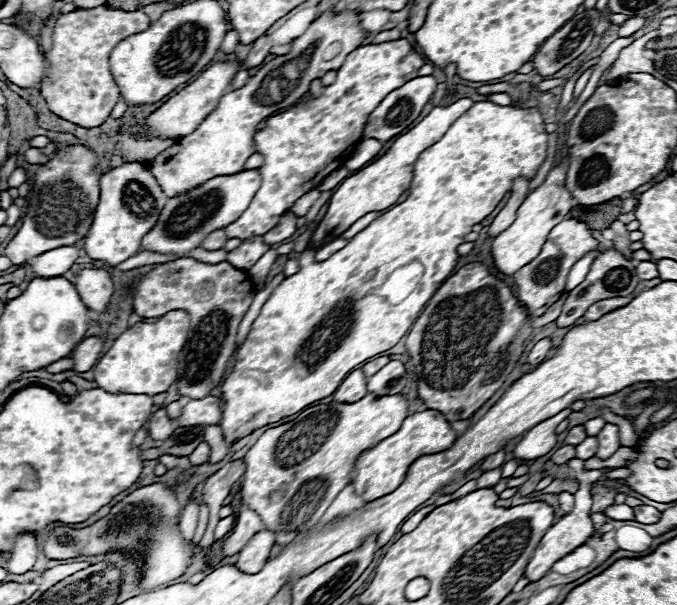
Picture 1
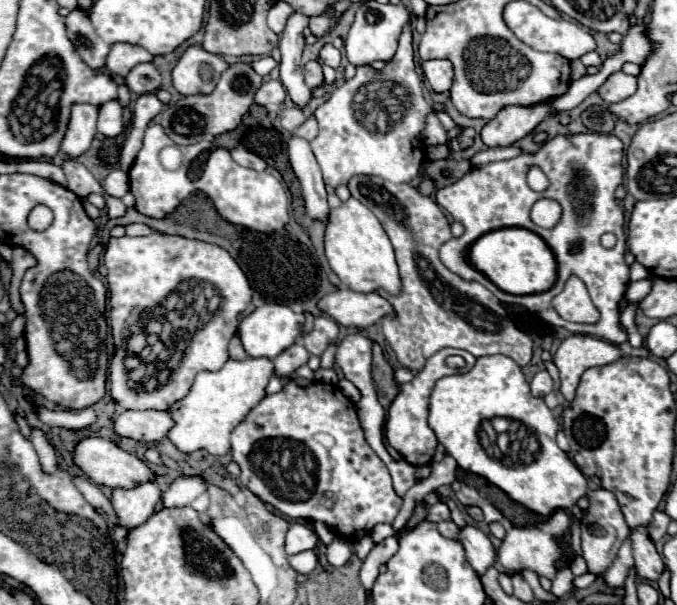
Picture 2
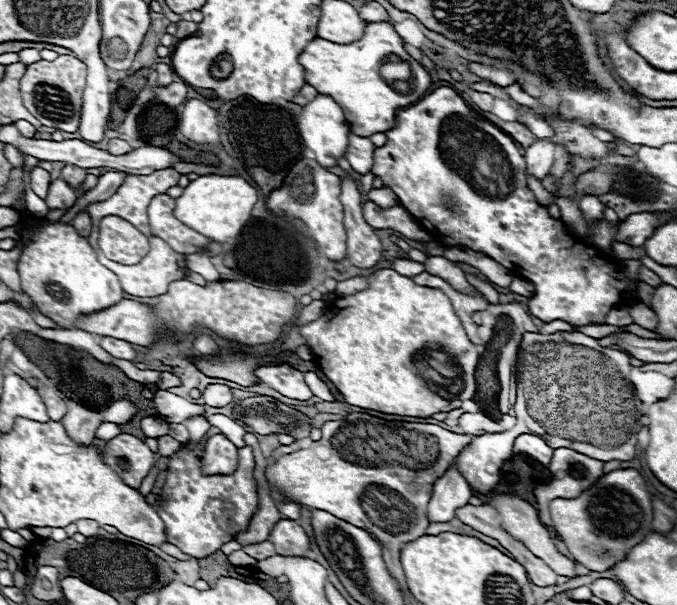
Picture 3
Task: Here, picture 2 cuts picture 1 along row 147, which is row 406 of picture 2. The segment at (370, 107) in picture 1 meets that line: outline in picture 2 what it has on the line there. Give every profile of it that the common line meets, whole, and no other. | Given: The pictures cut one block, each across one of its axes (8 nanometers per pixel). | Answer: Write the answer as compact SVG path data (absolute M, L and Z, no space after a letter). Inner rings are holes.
M288 382L280 392L262 398L232 432L230 452L232 460L242 468L240 482L262 502L272 504L288 518L324 522L334 530L334 534L346 540L358 540L370 534L380 522L392 524L404 502L392 486L392 476L386 464L366 442L354 402L332 384L312 382L308 388L302 388L296 382Z

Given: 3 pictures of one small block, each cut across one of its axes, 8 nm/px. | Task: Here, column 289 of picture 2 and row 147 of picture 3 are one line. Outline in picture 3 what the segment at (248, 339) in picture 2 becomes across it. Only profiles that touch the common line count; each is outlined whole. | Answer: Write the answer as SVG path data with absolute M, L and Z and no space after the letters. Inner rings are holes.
M318 94L316 100L312 100L308 106L302 108L302 116L298 118L298 130L300 130L304 144L314 152L314 160L318 160L318 164L322 164L322 168L338 166L338 160L344 156L344 152L348 148L350 128L348 128L342 108L330 96Z

